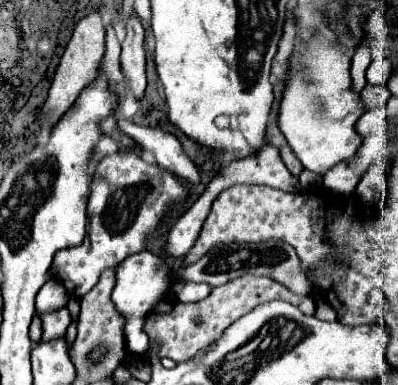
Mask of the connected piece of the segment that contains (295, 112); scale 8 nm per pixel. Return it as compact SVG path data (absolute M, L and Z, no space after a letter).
M313 33L309 41L299 41L293 49L289 59L291 71L279 101L277 125L307 171L325 175L337 163L353 161L363 145L363 137L355 125L365 113L365 105L361 105L361 97L353 89L349 67L351 57L325 33Z

